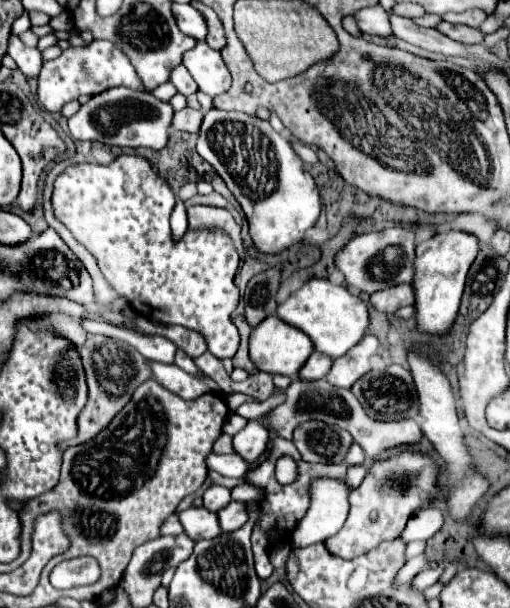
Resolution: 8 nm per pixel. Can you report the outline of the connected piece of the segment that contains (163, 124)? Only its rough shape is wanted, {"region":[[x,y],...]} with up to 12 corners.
{"region":[[111,88],[69,118],[75,140],[163,150],[173,108]]}

